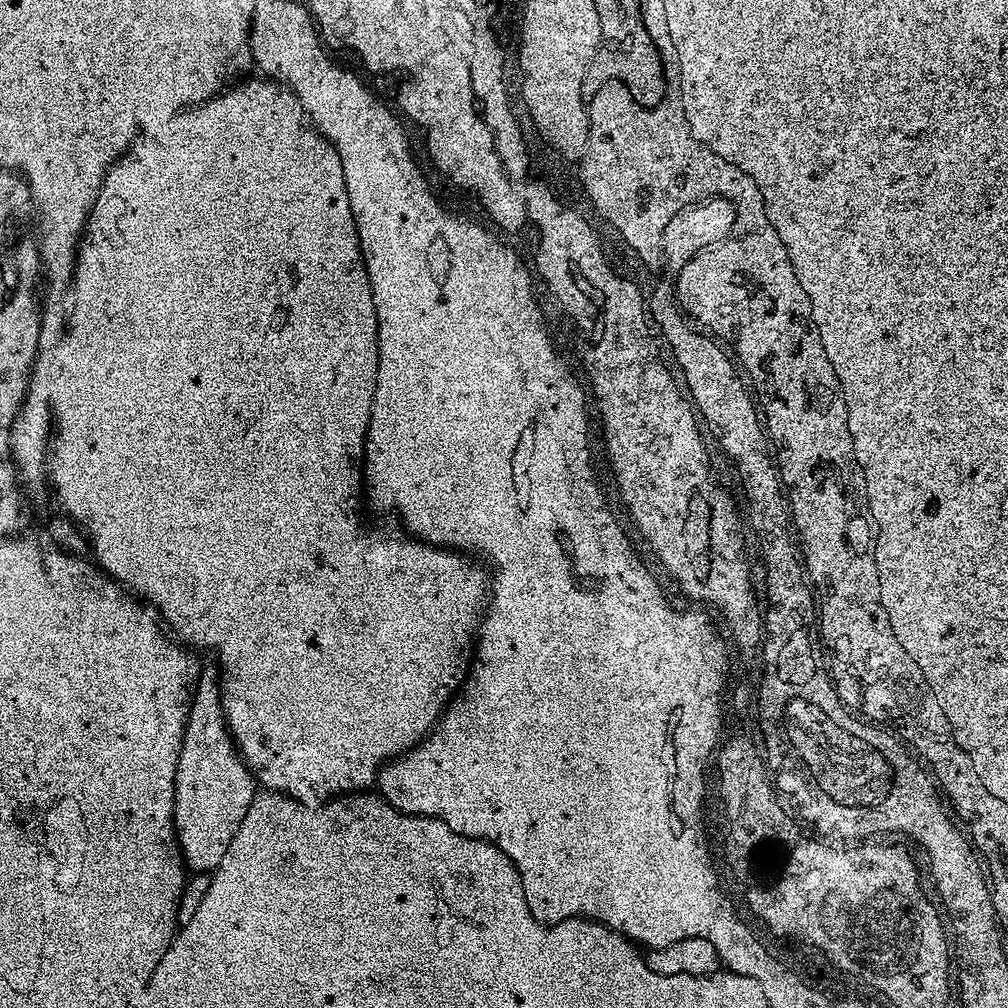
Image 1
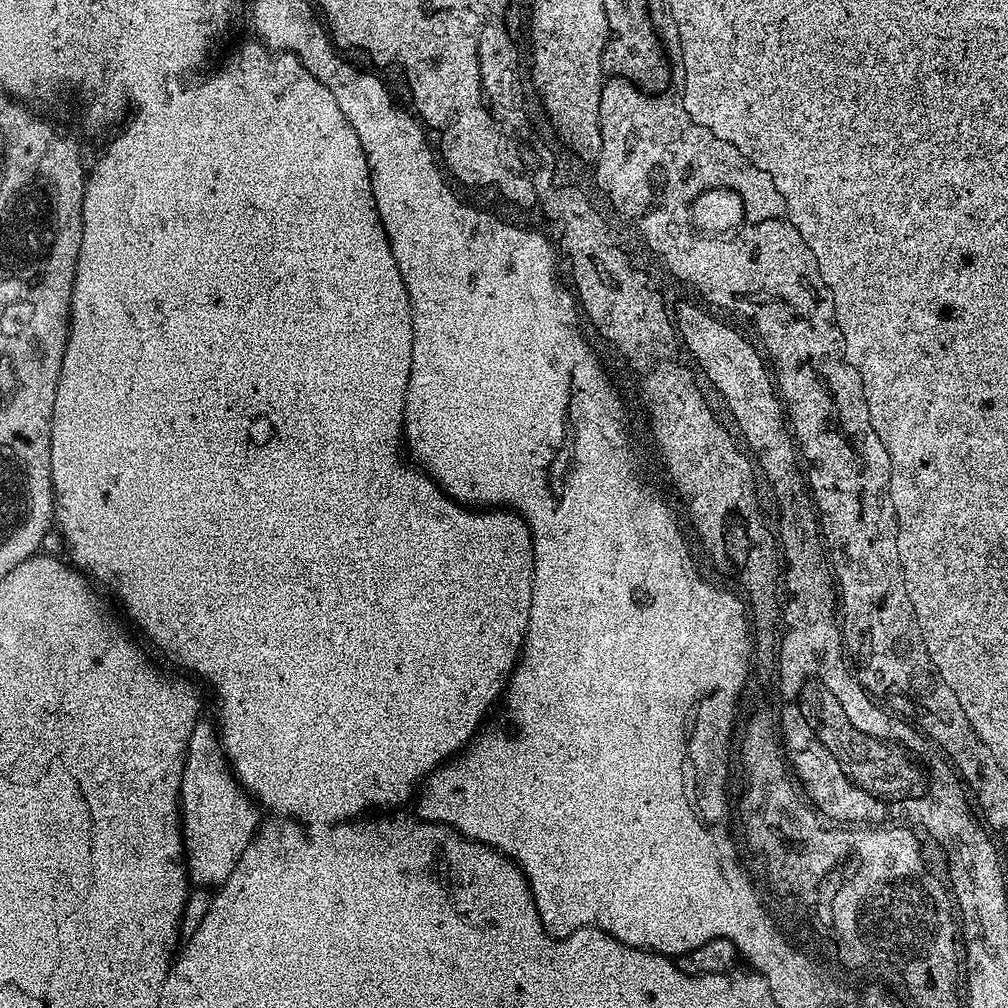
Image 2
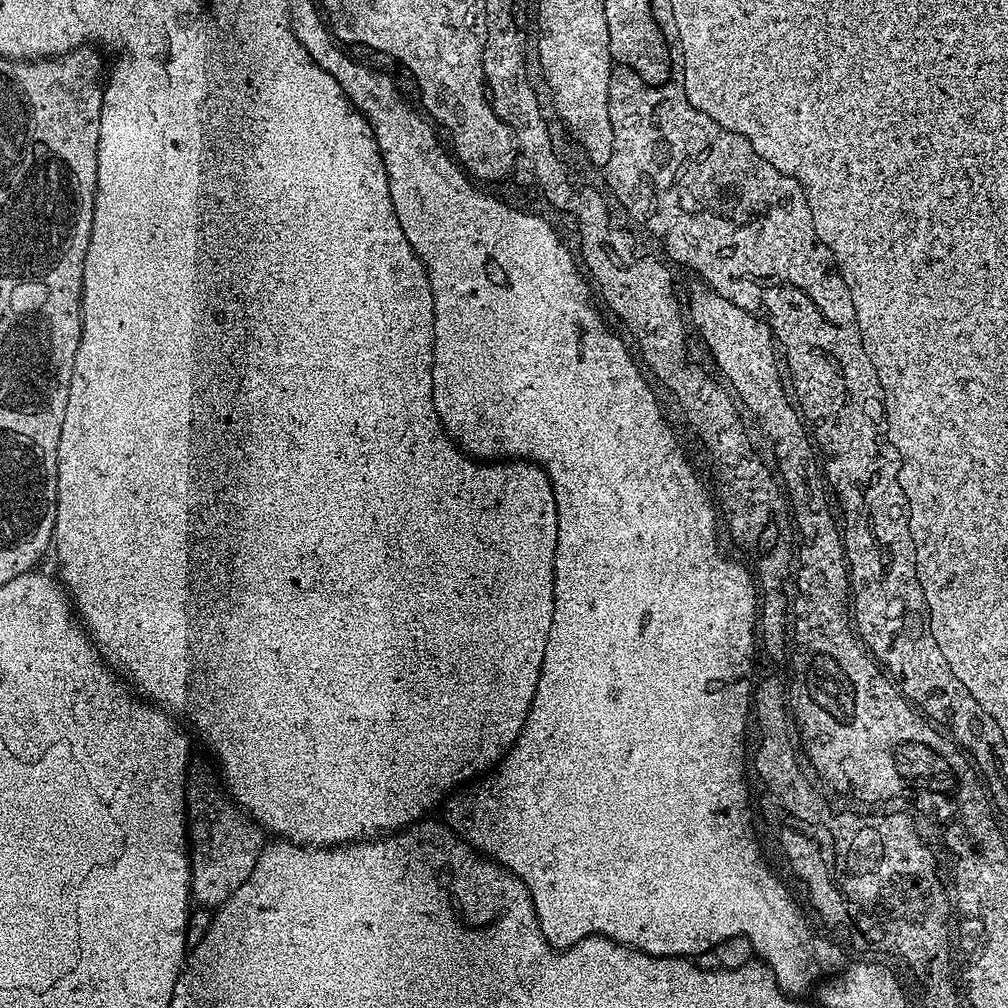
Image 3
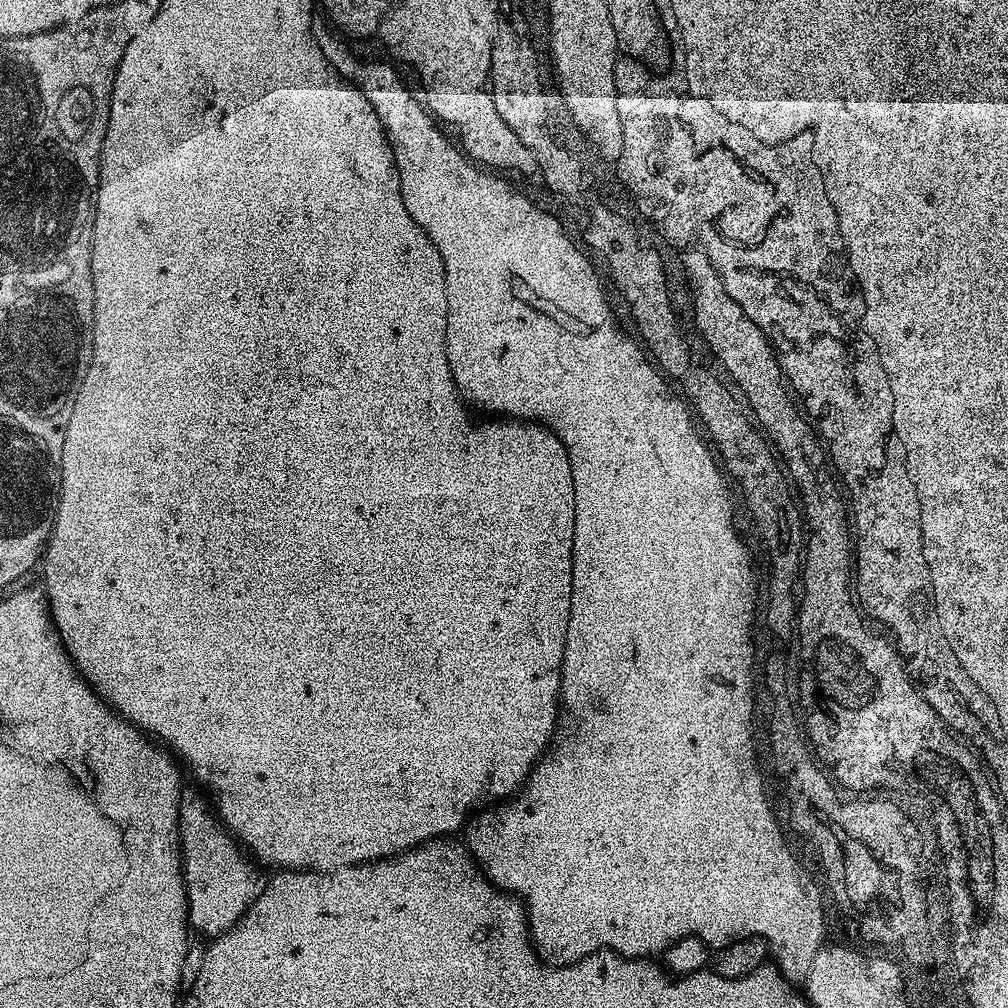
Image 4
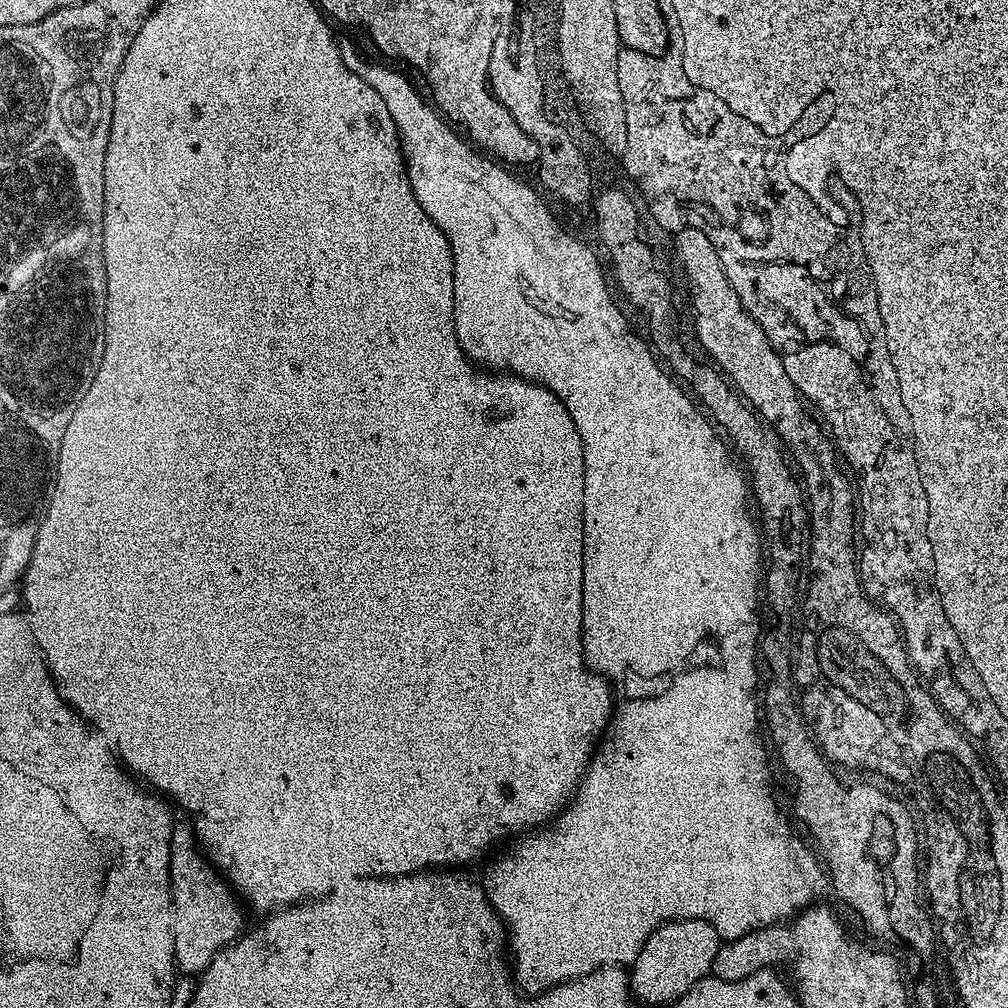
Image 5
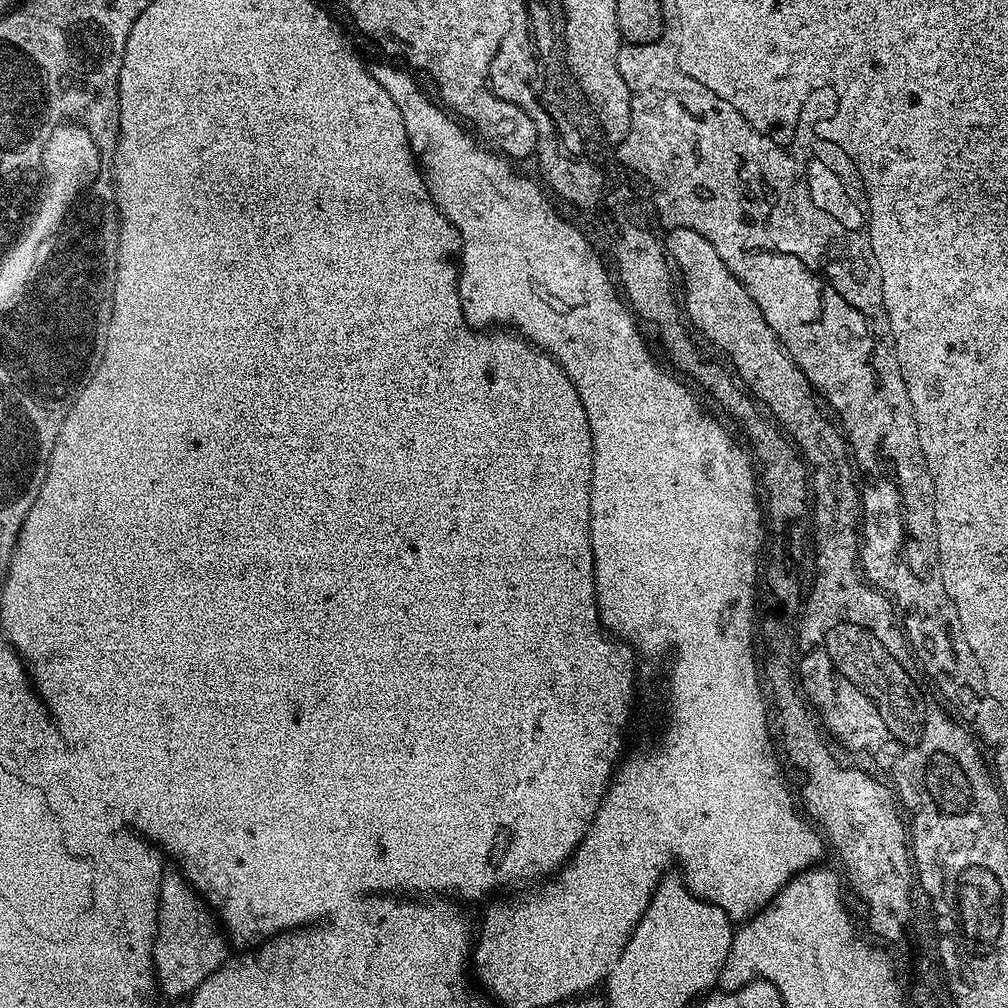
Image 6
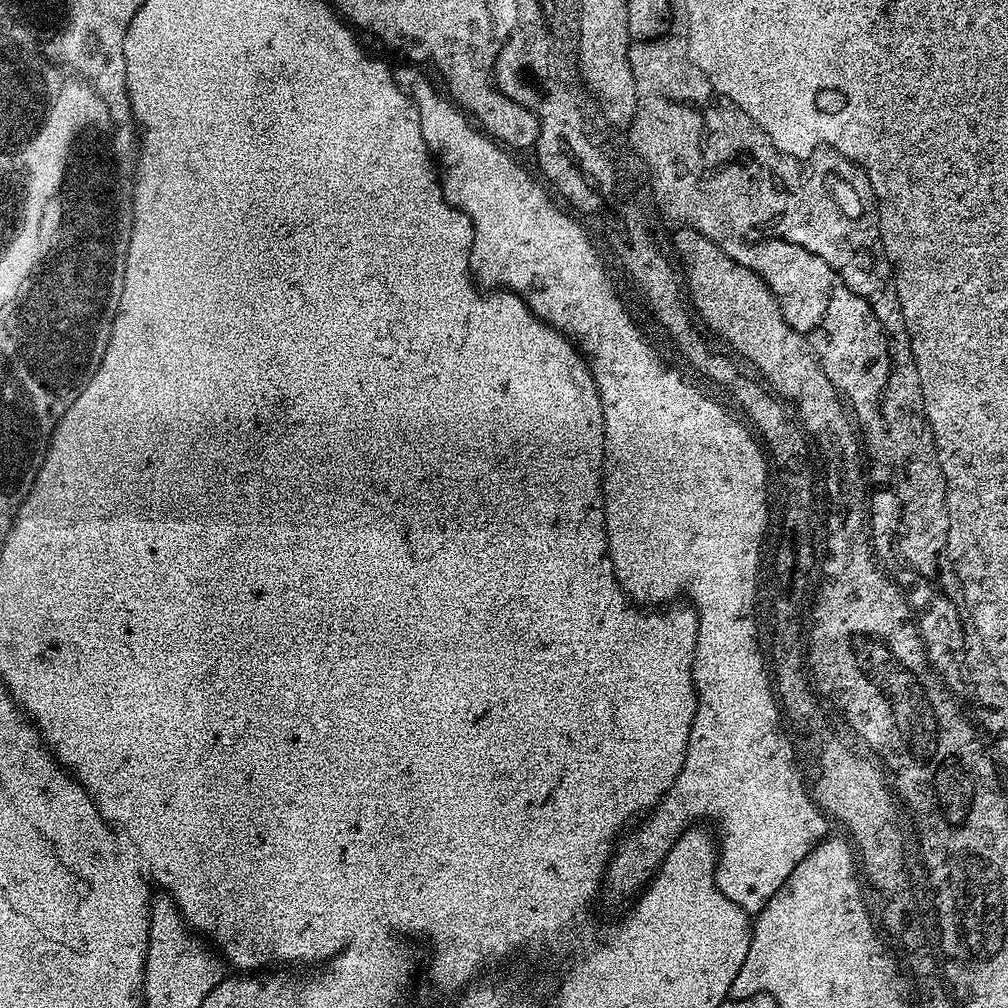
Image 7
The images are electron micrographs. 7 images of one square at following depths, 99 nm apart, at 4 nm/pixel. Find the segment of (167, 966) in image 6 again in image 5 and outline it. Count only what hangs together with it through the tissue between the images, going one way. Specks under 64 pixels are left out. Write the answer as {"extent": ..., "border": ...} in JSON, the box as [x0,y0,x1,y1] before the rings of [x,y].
{"extent":[172,874,246,974],"border":[[[202,874],[186,876],[188,878],[182,878],[180,882],[182,890],[178,890],[178,898],[182,900],[172,901],[172,929],[175,934],[177,967],[181,971],[188,970],[194,974],[203,971],[221,949],[235,943],[246,925],[242,908],[238,904],[239,899],[230,886],[222,888],[218,882],[212,884],[212,880],[202,882]]]}

